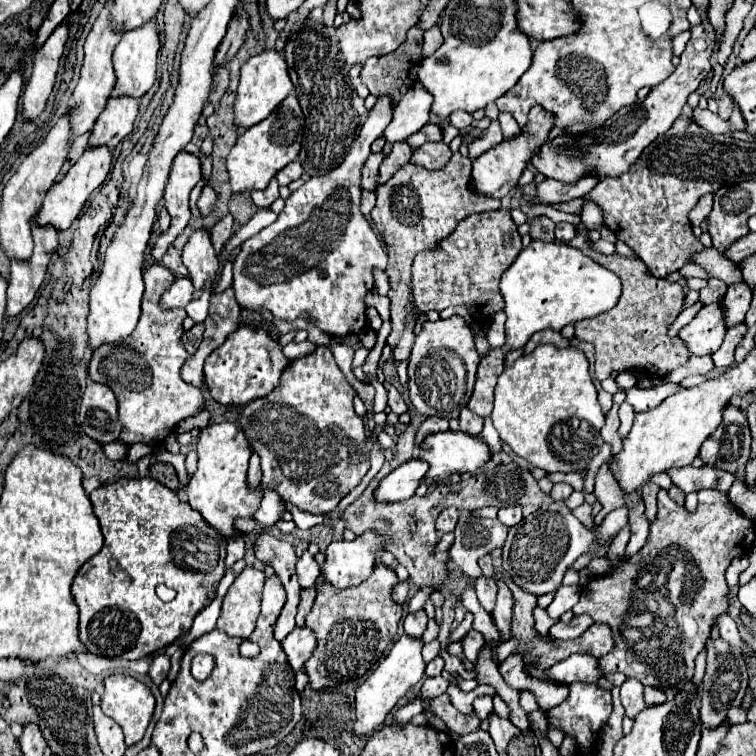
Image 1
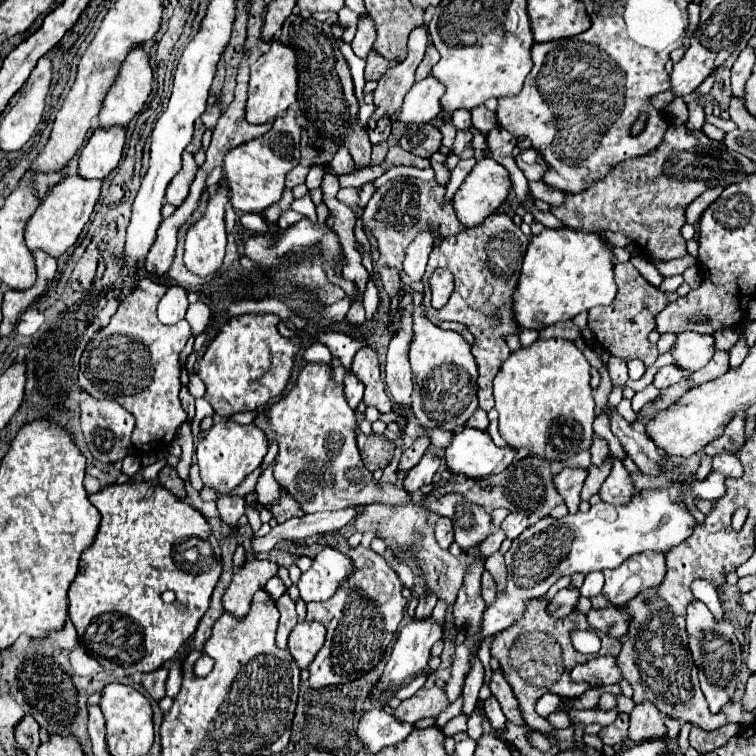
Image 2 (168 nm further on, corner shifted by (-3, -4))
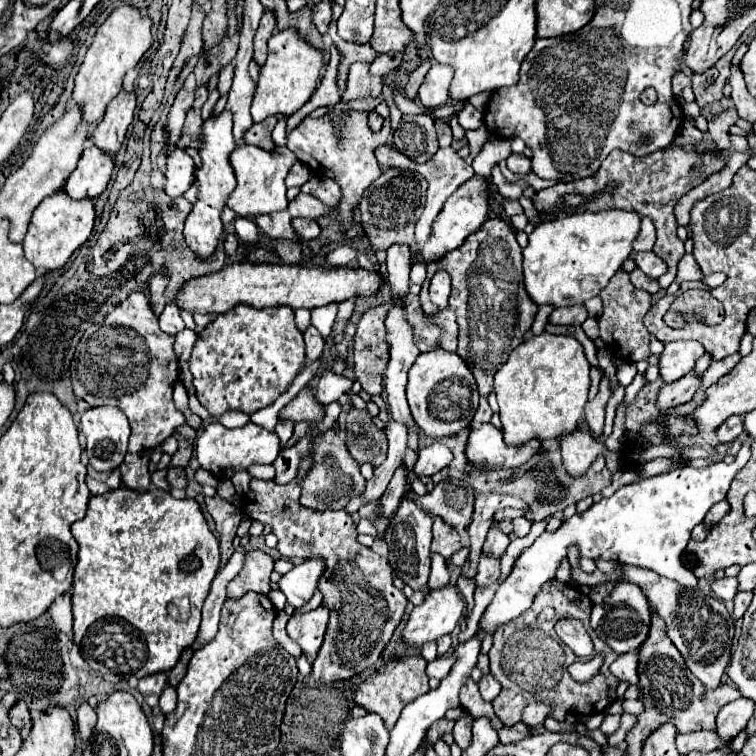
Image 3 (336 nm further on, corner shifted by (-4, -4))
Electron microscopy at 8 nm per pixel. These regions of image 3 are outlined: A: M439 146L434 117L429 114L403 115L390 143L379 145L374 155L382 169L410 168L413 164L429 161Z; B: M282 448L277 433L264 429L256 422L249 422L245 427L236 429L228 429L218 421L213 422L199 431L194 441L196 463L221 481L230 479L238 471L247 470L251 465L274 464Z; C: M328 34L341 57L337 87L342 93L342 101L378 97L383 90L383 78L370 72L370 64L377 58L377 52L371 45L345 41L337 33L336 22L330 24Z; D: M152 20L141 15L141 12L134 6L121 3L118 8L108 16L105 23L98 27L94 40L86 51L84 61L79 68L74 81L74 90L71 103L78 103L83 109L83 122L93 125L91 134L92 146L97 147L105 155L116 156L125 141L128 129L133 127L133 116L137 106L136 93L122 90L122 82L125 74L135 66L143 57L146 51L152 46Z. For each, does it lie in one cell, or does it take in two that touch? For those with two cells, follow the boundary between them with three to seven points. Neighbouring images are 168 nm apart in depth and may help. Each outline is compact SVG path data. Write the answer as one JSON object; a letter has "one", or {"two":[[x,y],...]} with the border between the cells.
{"A":{"two":[[390,141],[401,153],[413,163]]},"B":"one","C":{"two":[[369,64],[366,61],[355,61],[347,70],[345,86],[341,92]]},"D":{"two":[[122,90],[108,103],[102,118],[93,125]]}}

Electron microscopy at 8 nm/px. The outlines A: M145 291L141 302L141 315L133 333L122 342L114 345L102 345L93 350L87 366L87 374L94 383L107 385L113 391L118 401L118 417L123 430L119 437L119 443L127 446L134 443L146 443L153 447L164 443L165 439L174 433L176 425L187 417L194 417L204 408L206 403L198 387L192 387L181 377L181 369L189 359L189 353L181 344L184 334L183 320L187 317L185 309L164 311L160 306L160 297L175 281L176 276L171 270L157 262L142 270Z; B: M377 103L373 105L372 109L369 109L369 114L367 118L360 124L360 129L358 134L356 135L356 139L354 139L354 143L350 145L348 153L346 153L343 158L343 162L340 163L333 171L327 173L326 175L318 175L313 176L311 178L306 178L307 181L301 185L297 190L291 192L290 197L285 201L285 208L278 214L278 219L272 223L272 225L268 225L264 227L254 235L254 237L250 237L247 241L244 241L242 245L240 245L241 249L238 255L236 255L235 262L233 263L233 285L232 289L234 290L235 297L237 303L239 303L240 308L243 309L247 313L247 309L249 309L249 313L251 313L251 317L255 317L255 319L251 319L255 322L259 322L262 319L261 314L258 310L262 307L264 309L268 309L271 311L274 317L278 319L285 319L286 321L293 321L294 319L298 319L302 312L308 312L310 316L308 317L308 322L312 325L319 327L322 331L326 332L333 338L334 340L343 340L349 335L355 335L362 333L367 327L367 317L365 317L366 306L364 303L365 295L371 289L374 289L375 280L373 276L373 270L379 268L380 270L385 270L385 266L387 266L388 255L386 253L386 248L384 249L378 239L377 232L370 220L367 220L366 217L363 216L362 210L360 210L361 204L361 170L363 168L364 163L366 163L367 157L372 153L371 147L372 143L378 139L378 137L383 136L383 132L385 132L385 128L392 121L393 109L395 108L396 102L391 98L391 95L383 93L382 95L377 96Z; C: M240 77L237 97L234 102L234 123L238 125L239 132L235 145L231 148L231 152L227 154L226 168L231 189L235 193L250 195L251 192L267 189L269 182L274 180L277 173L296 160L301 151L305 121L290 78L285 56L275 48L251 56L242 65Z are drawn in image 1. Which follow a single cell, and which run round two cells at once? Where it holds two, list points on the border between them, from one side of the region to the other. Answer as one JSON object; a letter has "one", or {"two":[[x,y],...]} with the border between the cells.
{"A":"one","B":"one","C":{"two":[[293,89],[267,116],[255,124],[239,129]]}}

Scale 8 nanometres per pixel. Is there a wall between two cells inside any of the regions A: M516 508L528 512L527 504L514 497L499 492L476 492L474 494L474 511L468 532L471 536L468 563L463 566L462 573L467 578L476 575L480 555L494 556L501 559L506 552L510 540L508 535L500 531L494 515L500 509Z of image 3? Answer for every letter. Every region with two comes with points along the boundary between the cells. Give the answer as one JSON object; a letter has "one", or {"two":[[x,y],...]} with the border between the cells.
{"A":{"two":[[493,519],[485,535],[481,548],[482,553]]}}

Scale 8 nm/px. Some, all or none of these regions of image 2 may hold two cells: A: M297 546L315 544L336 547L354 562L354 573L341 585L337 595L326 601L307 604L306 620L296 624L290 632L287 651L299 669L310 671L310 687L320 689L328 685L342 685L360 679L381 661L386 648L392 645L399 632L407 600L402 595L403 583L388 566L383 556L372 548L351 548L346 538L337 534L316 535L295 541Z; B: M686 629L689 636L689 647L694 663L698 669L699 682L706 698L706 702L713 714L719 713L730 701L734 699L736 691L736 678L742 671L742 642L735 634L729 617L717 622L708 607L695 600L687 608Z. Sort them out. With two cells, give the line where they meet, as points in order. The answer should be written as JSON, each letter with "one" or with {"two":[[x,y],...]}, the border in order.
{"A":{"two":[[305,620],[317,620],[325,628],[325,639],[308,667]]},"B":"one"}

